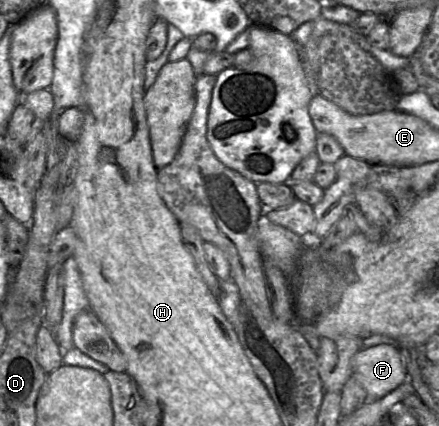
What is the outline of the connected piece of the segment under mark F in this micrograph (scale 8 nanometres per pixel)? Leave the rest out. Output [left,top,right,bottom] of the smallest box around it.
[352,344,408,402]

